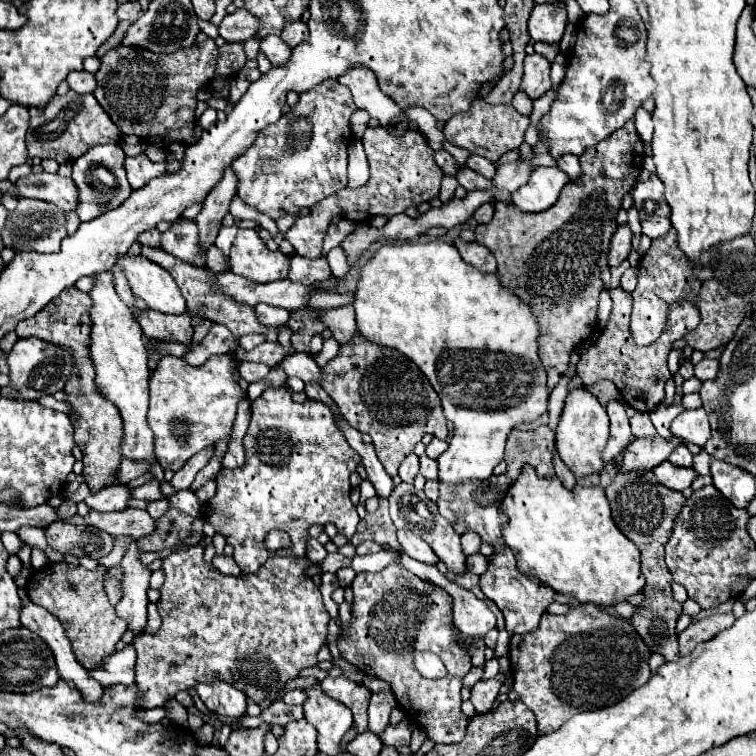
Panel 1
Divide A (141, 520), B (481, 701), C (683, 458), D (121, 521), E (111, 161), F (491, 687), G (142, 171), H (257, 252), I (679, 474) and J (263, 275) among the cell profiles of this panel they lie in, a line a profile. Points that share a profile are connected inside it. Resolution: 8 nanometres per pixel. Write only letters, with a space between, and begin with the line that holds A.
A D
B F
C
E
G
H J
I

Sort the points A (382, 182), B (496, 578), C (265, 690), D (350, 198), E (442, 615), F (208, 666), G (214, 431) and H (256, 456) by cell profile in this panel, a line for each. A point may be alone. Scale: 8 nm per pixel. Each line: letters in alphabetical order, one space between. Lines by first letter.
A D
B
C F
E
G
H

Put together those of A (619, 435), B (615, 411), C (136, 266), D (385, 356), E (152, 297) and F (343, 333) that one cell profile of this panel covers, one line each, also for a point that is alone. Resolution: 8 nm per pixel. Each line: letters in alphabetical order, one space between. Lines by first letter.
A B
C E
D
F

